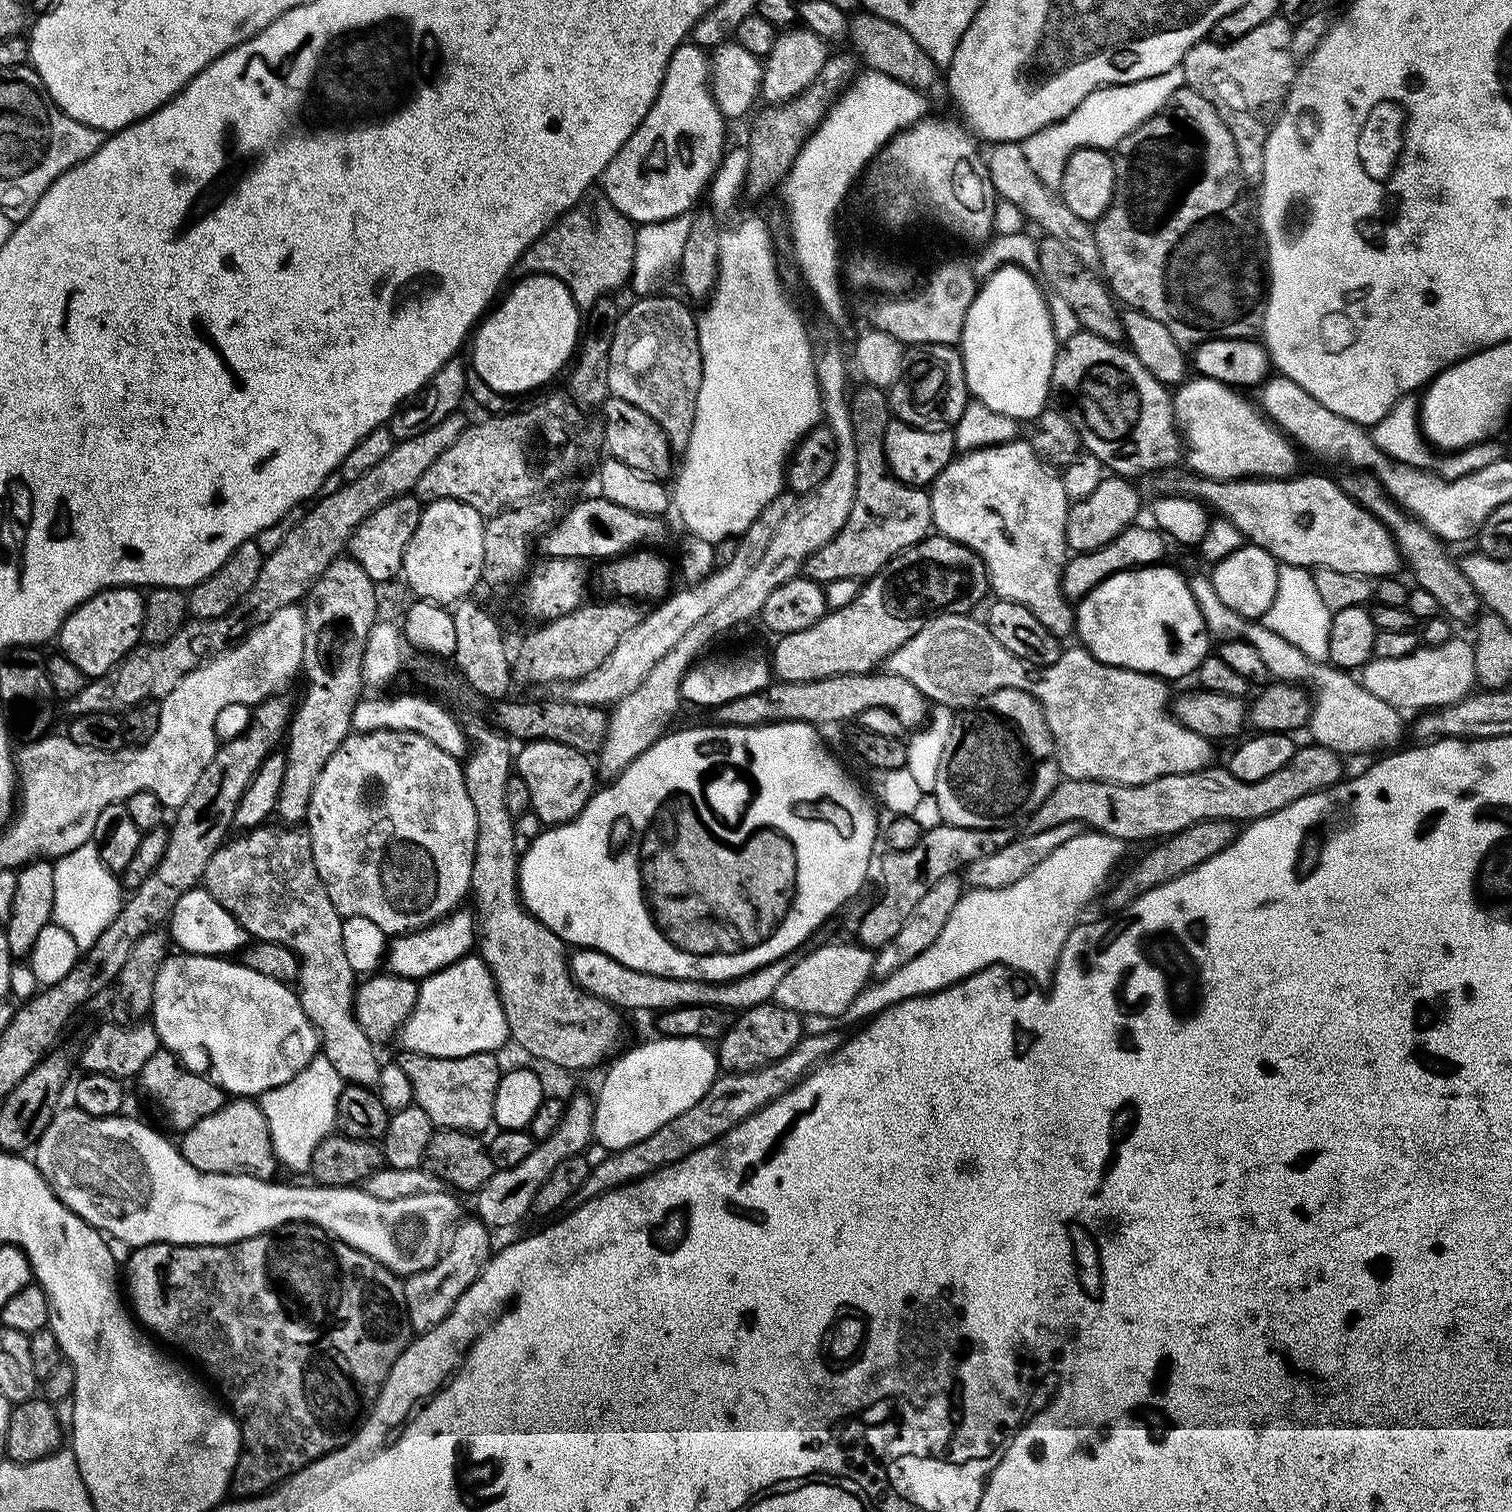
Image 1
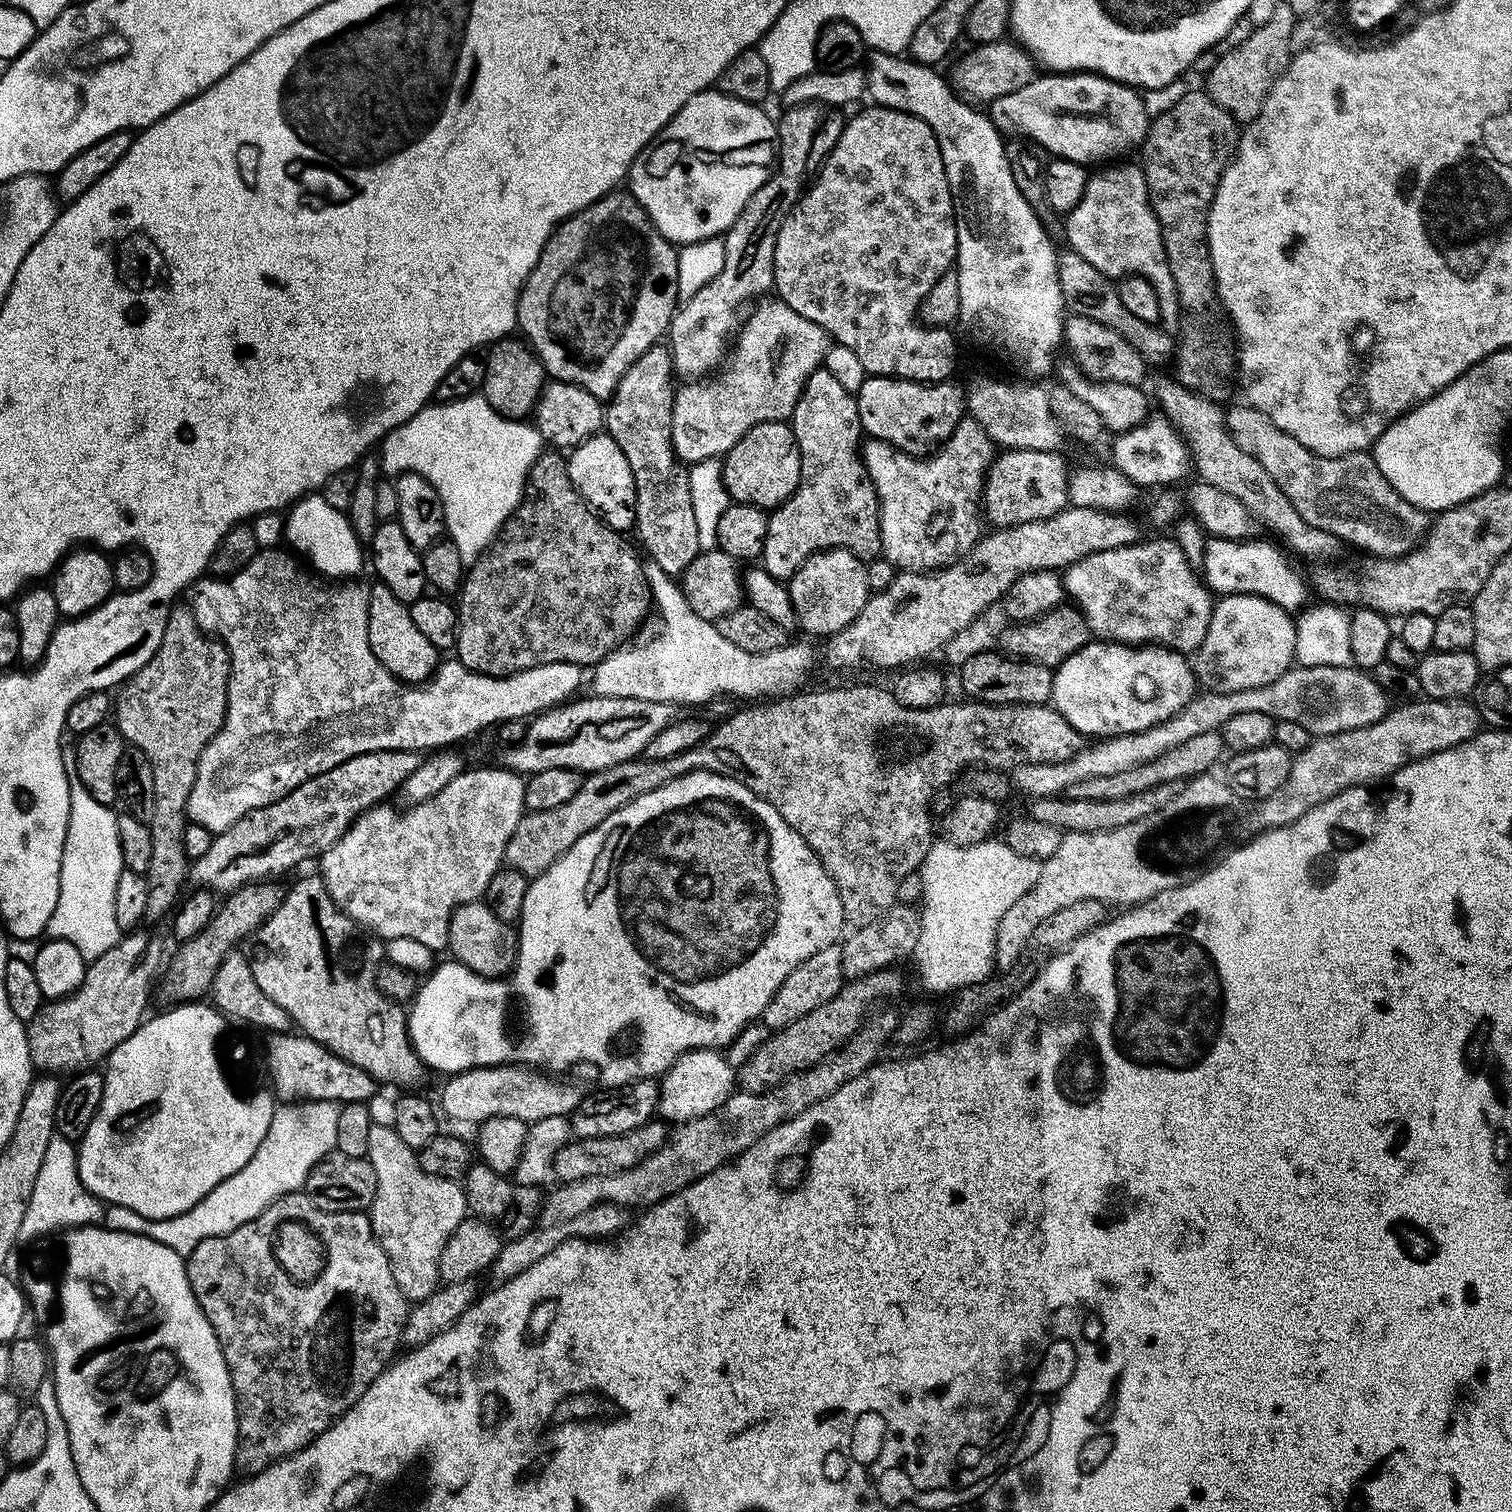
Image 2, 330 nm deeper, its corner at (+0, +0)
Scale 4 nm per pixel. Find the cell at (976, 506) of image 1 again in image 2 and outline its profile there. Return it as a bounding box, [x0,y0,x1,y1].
[862,418,994,572]

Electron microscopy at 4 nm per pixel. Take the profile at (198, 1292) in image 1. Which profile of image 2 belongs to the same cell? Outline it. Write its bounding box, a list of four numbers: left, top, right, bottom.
[186,1192,410,1474]

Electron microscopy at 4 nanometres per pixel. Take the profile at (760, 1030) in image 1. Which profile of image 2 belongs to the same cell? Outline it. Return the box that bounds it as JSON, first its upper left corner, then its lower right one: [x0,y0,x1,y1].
[735,967,904,1092]

